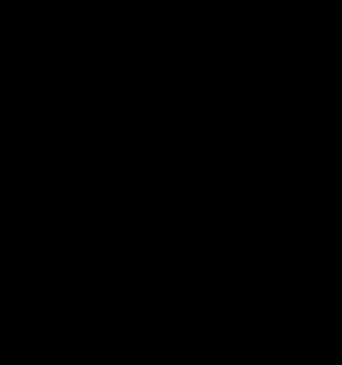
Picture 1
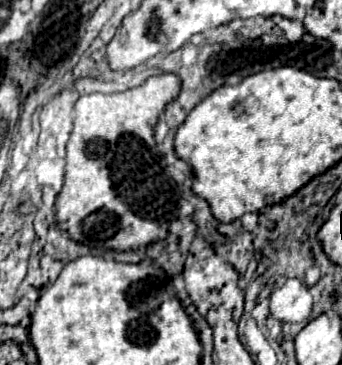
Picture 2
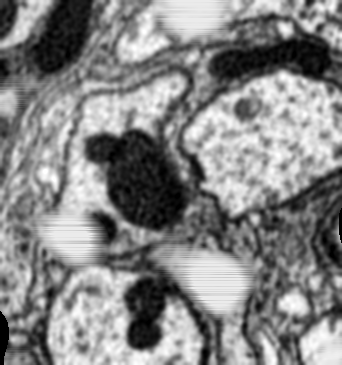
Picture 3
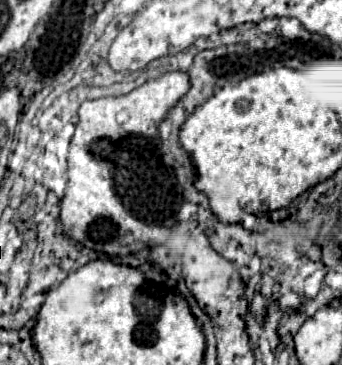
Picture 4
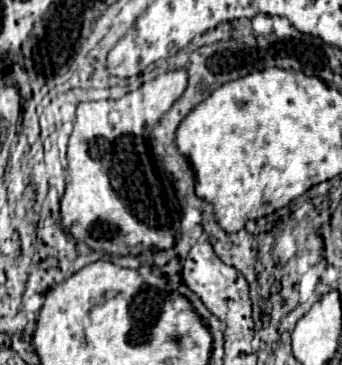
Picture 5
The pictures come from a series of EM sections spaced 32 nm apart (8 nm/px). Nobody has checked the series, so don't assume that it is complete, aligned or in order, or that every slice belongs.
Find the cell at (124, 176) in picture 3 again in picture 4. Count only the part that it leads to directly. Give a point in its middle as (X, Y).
(120, 198)

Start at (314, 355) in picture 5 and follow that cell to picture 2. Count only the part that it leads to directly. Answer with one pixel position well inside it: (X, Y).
(320, 345)

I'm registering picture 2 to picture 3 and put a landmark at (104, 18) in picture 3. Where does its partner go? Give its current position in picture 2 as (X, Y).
(95, 23)

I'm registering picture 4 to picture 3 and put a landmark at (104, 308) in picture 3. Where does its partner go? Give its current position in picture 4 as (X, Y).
(104, 307)

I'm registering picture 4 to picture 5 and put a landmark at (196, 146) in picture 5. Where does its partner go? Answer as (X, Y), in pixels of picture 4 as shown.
(200, 143)

